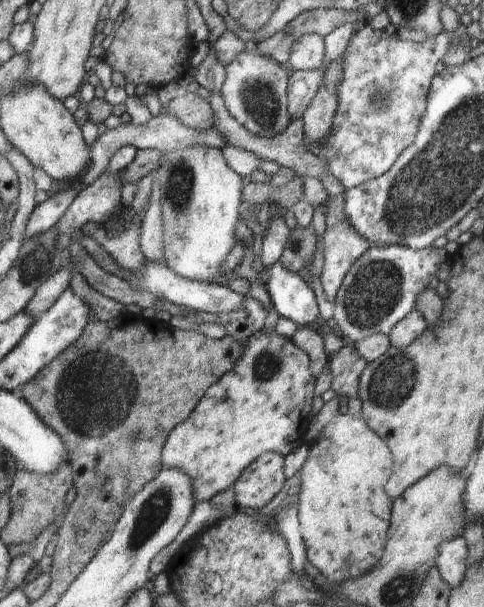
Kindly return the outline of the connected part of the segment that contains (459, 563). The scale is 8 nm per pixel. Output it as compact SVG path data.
M463 536L444 541L438 545L436 567L443 580L454 589L462 585L466 577L468 547Z

